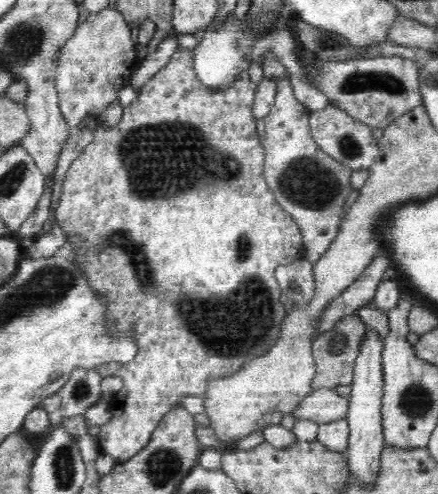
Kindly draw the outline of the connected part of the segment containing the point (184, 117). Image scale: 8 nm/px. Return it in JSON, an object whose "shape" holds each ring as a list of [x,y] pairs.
{"shape":[[[178,47],[166,66],[136,90],[137,98],[129,106],[123,107],[121,120],[108,127],[97,124],[92,133],[92,141],[73,160],[65,174],[62,194],[54,213],[59,226],[67,234],[67,241],[71,242],[75,264],[81,268],[83,276],[87,278],[87,284],[91,282],[91,286],[101,296],[107,296],[105,300],[109,302],[109,316],[107,324],[102,326],[104,334],[110,338],[132,338],[136,344],[133,360],[127,363],[111,361],[94,369],[101,378],[118,376],[123,380],[123,388],[114,400],[114,409],[119,414],[125,414],[125,418],[129,420],[109,420],[107,424],[100,426],[97,435],[103,453],[113,457],[117,463],[126,463],[138,455],[150,442],[151,435],[163,422],[163,418],[173,409],[183,407],[185,398],[207,394],[209,382],[237,374],[245,364],[253,362],[257,356],[263,356],[273,348],[281,338],[283,320],[287,316],[287,308],[275,272],[277,268],[295,263],[305,252],[301,227],[276,201],[266,183],[262,139],[257,133],[255,116],[252,115],[257,85],[251,81],[249,75],[243,74],[230,90],[225,94],[218,94],[200,82],[192,67],[192,53],[191,50]]]}

